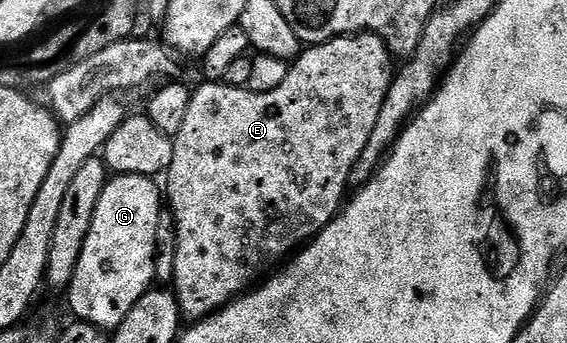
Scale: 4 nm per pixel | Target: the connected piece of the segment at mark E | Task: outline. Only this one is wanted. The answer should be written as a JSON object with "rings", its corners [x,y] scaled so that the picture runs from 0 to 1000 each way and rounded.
{"rings":[[[633,96],[621,108],[593,108],[573,122],[571,131],[543,134],[531,163],[511,187],[506,230],[499,230],[499,242],[492,242],[485,265],[446,271],[437,254],[416,259],[395,242],[354,242],[349,259],[339,262],[340,286],[330,312],[330,347],[323,347],[323,370],[316,370],[312,397],[305,402],[302,487],[287,516],[287,574],[295,589],[296,618],[305,624],[312,679],[302,840],[312,857],[312,880],[321,915],[335,939],[346,942],[356,924],[369,924],[397,889],[409,883],[455,816],[451,808],[459,796],[473,799],[476,793],[473,784],[487,761],[501,764],[511,741],[550,703],[601,618],[612,574],[608,548],[617,548],[626,475],[633,452],[640,452],[640,429],[647,429],[654,405],[654,382],[661,382],[668,324],[675,324],[683,265],[697,222],[693,187],[697,187],[695,169],[672,108],[663,108],[658,96]]]}

